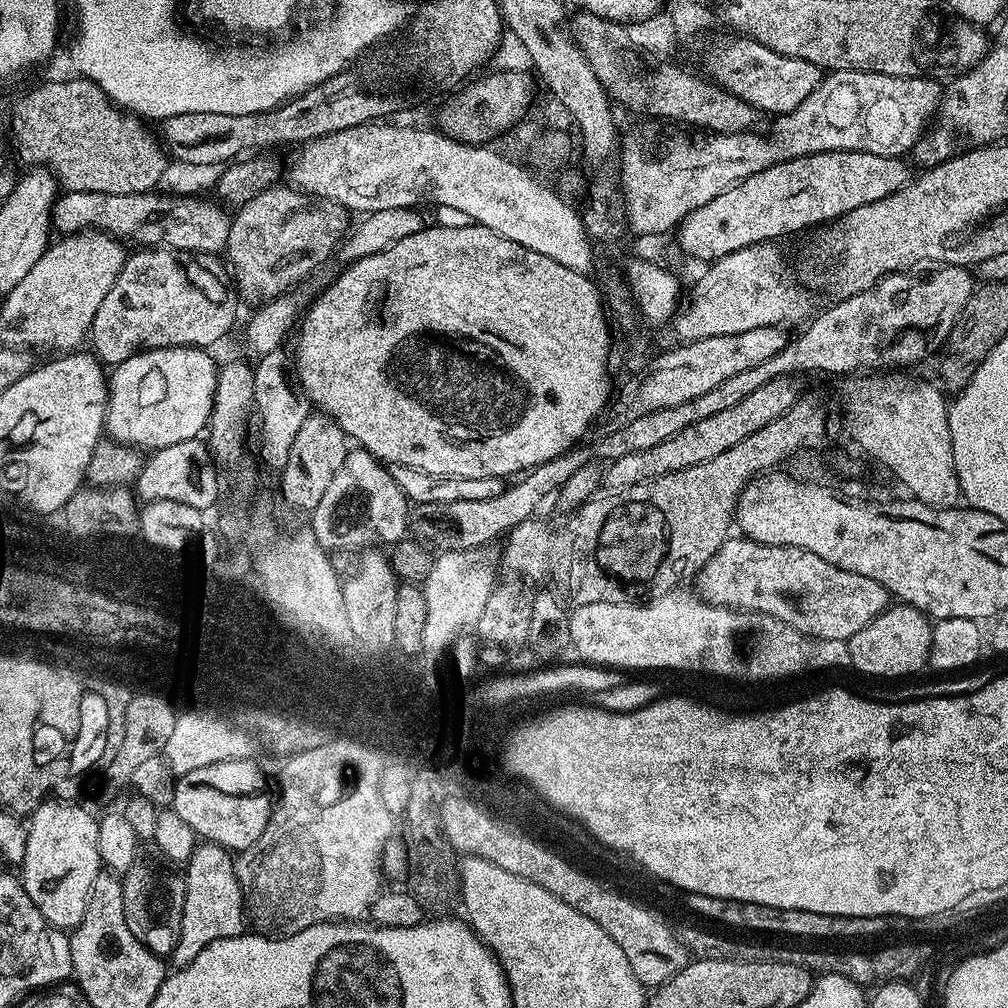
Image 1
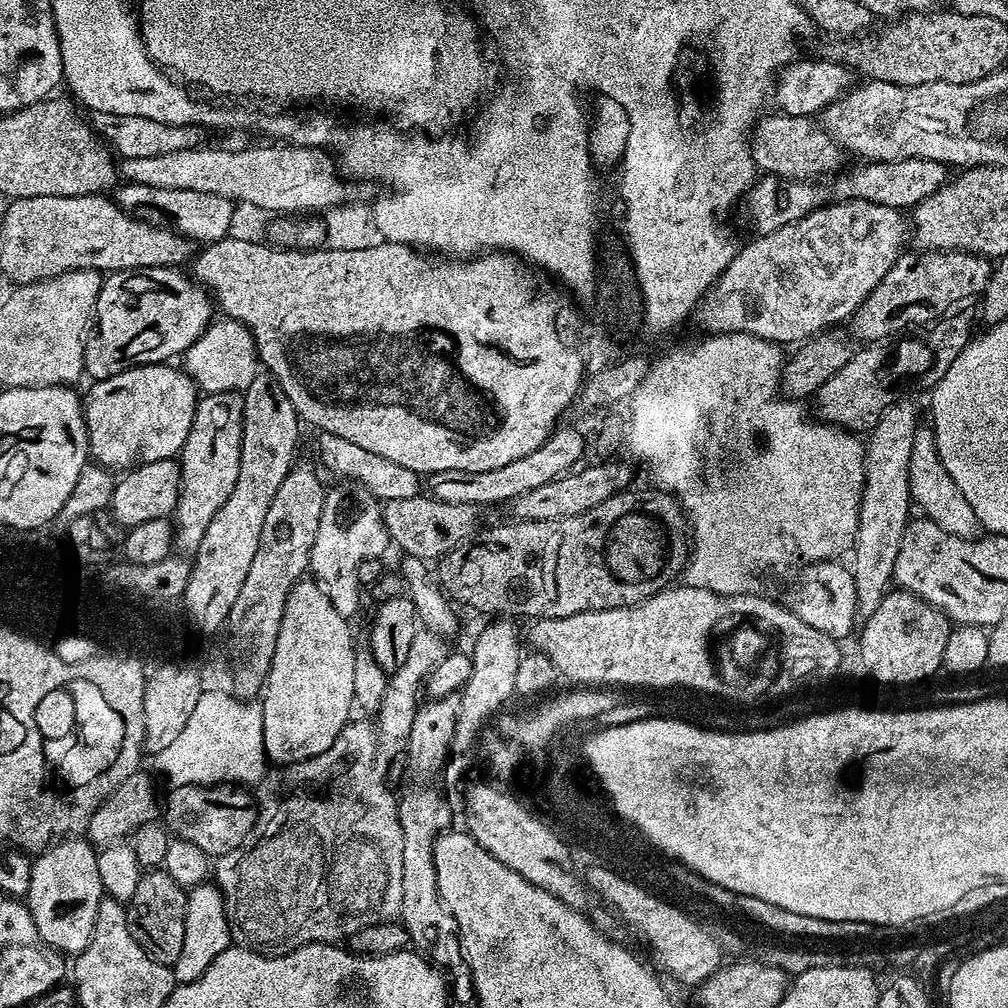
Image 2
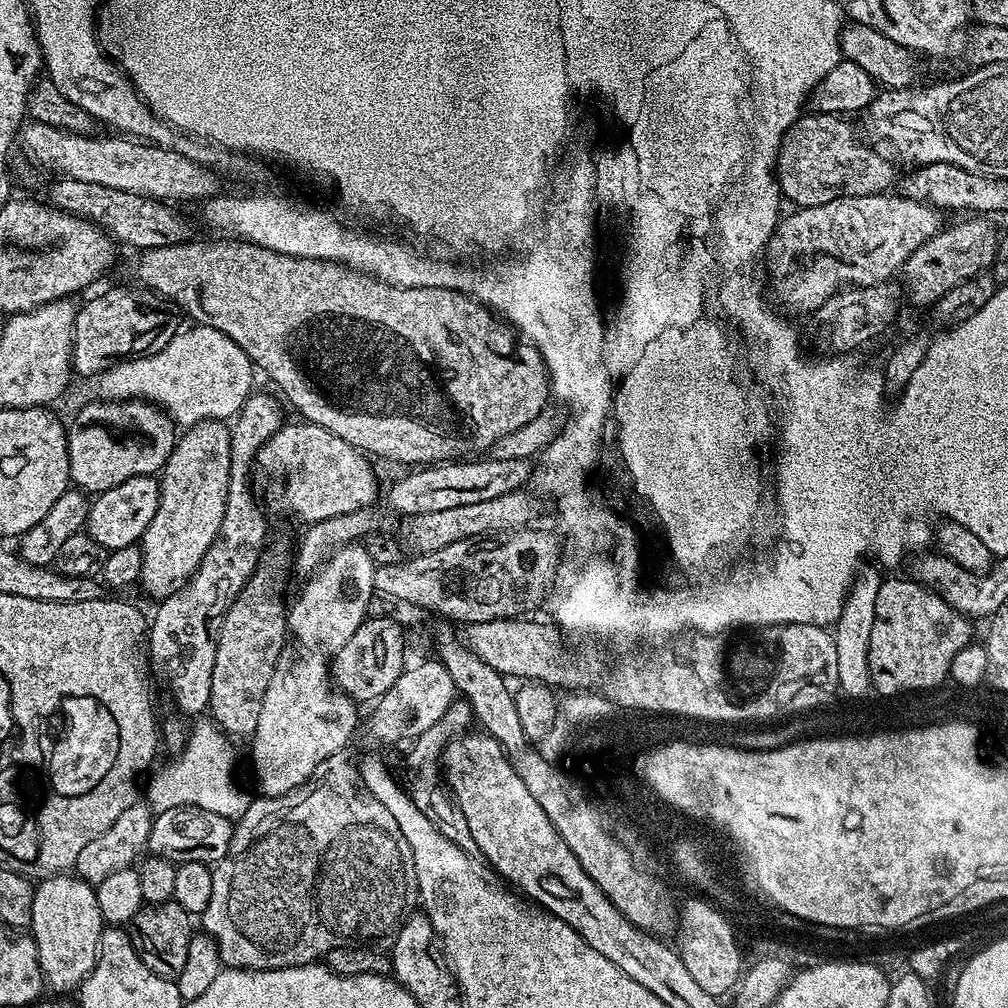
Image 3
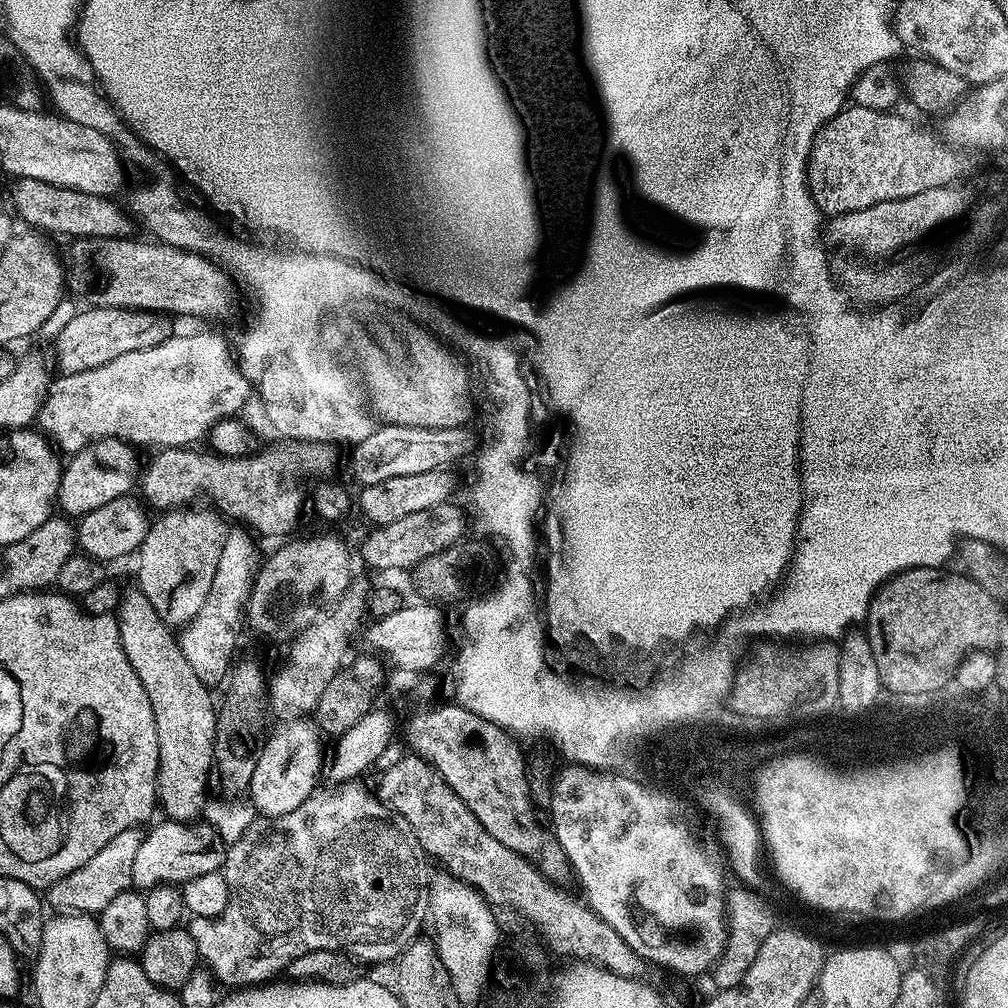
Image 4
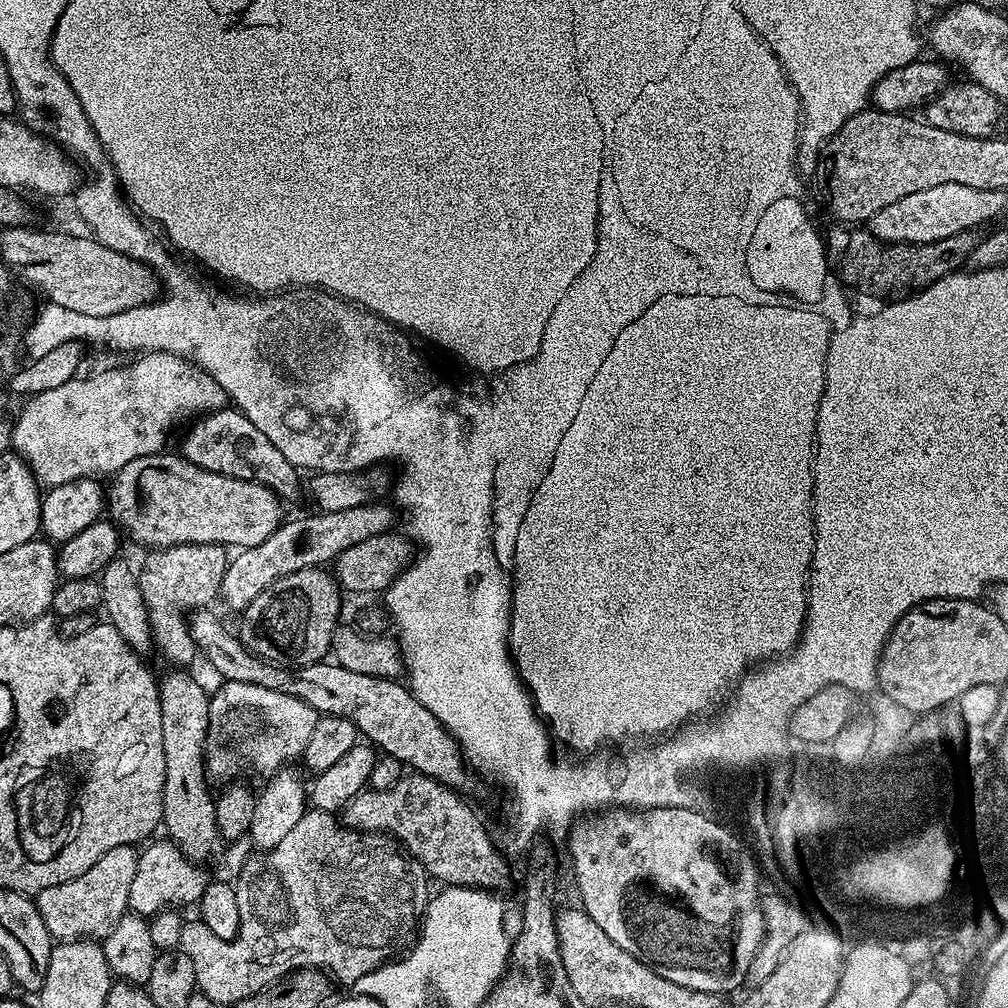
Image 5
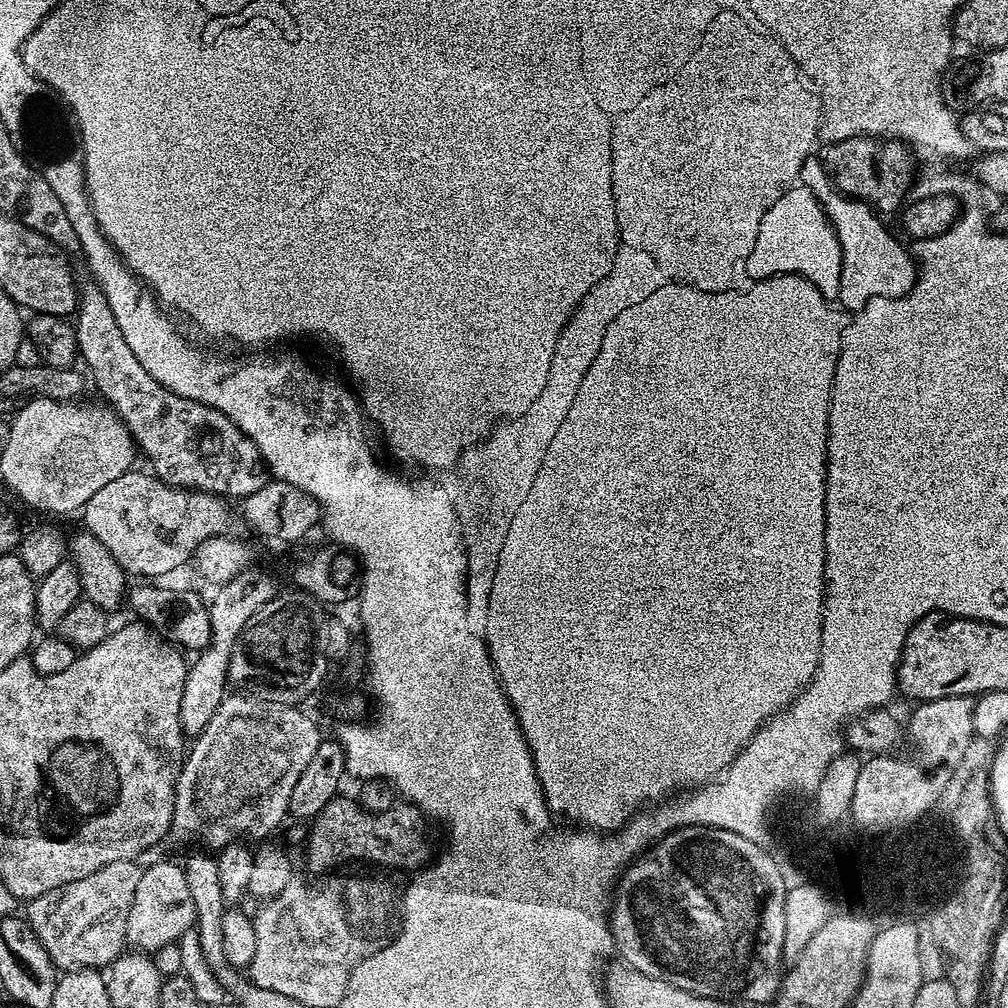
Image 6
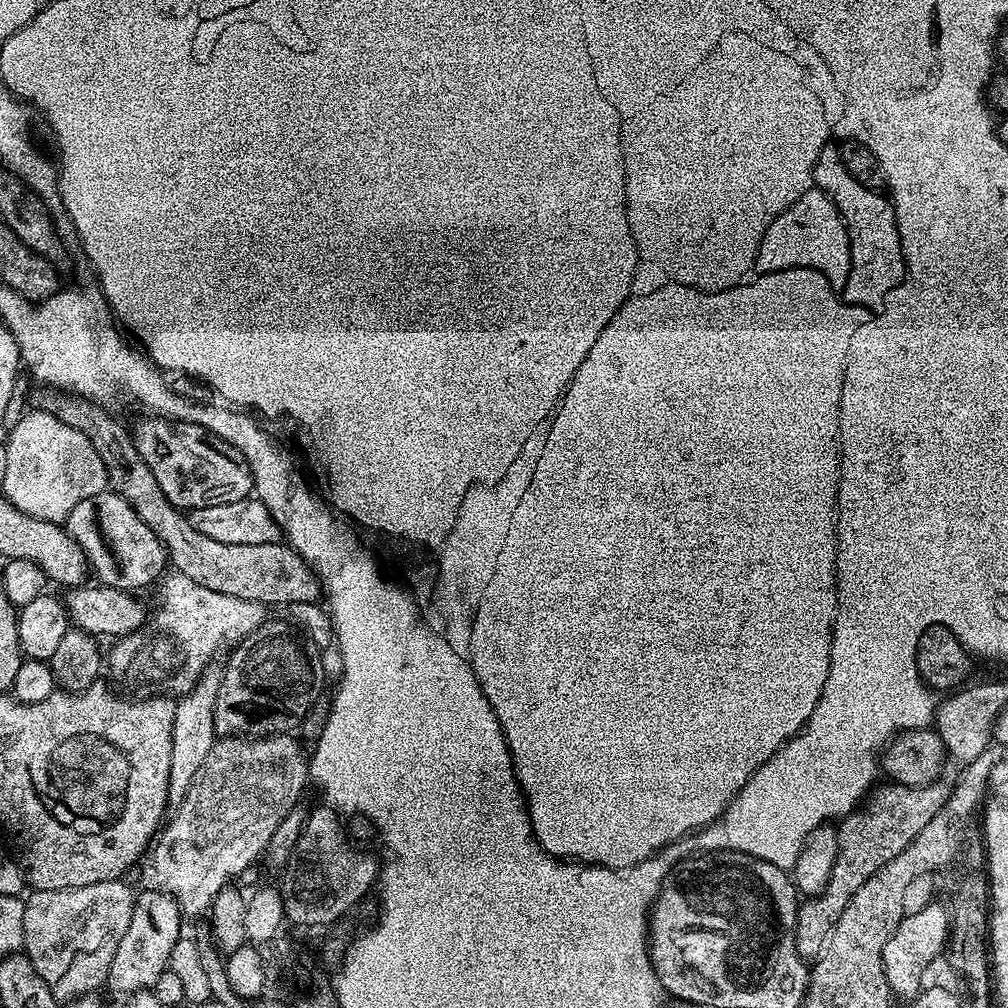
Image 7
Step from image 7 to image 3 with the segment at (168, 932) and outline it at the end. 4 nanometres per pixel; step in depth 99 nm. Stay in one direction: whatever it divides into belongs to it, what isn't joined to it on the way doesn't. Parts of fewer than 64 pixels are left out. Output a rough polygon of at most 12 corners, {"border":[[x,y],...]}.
{"border":[[192,807],[154,816],[147,851],[214,866],[233,851],[231,819]]}

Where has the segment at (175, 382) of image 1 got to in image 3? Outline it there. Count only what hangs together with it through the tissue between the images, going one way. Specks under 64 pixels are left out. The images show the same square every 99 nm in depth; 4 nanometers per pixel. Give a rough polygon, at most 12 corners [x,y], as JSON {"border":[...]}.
{"border":[[94,399],[68,428],[85,494],[159,473],[178,428],[143,399]]}

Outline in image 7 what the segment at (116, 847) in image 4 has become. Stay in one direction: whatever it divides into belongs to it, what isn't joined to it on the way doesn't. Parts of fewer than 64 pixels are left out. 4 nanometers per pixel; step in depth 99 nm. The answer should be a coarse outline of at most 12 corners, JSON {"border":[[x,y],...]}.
{"border":[[123,879],[27,893],[23,951],[58,1002],[103,989]]}

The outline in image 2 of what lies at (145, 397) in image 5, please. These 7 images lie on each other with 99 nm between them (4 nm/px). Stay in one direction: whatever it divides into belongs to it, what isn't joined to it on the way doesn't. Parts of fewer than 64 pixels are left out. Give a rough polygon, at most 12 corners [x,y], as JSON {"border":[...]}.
{"border":[[240,320],[213,321],[184,355],[205,393],[243,392],[260,371]]}

